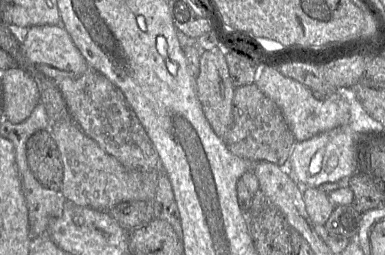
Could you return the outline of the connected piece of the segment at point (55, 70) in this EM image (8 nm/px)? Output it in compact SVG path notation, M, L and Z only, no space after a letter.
M61 23L58 25L32 26L27 32L24 32L24 40L19 43L20 53L23 55L26 64L30 64L56 83L64 78L78 78L89 67Z

